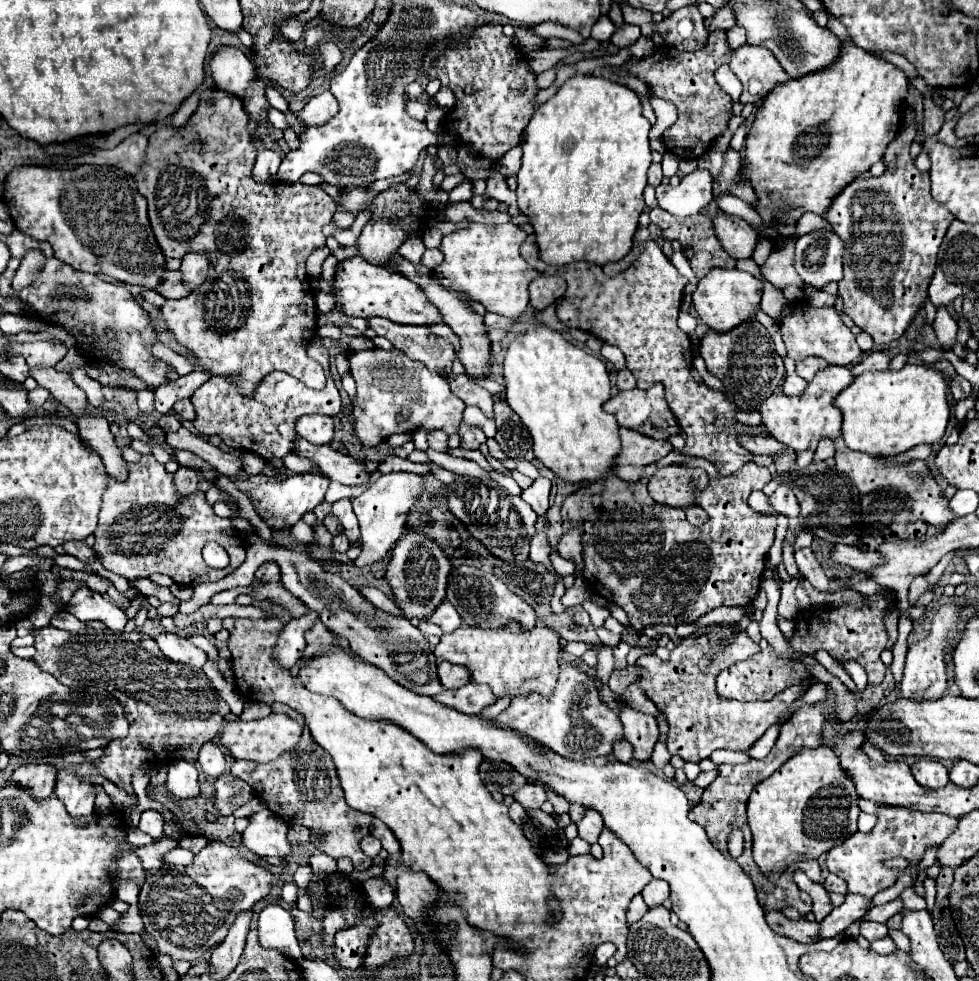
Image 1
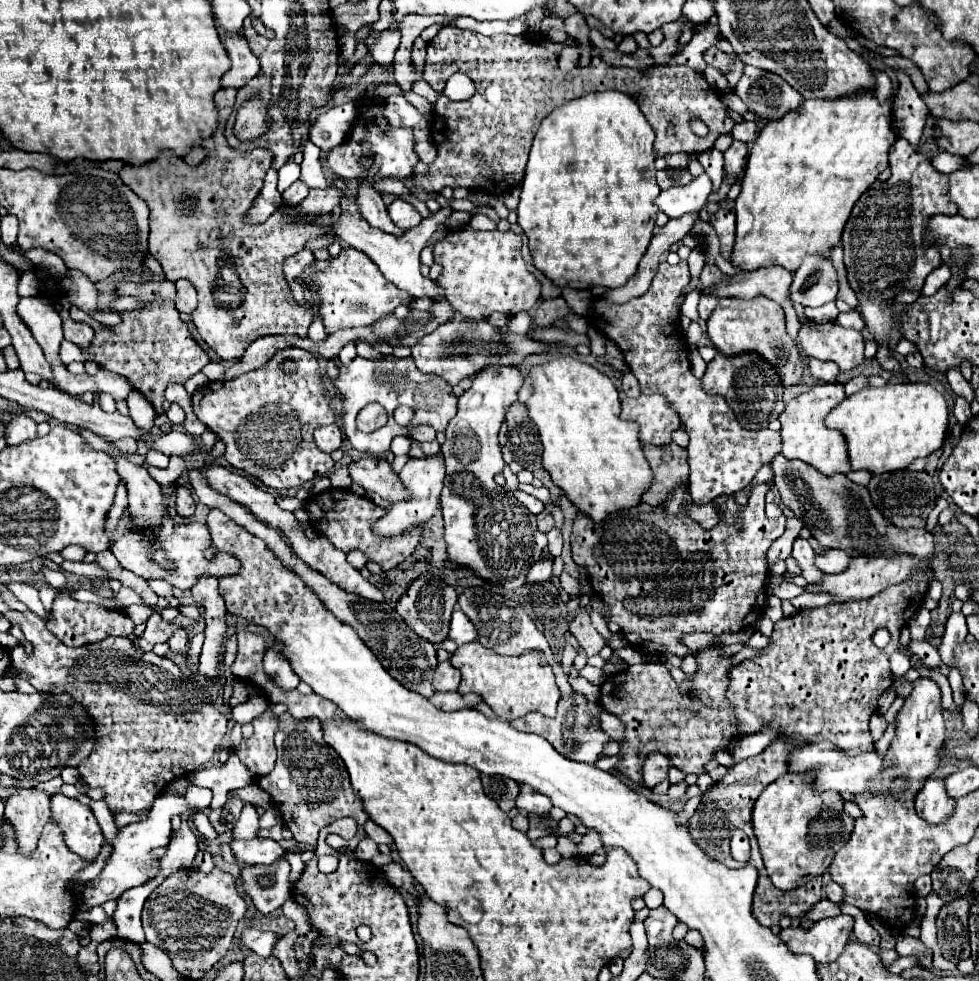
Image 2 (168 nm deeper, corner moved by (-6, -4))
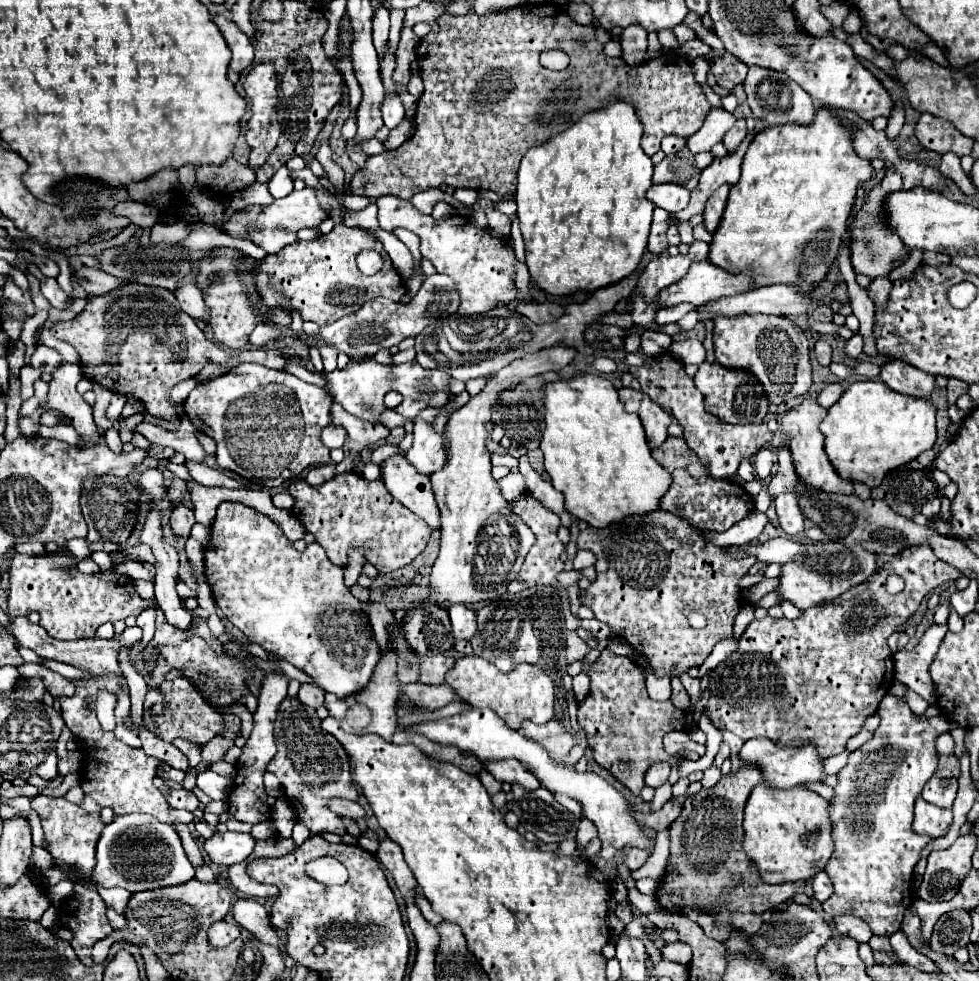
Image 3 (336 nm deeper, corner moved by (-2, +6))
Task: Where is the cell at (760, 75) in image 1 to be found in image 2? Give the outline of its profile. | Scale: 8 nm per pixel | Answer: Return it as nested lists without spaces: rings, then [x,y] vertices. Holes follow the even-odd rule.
[[[754,66],[744,68],[734,92],[744,100],[750,112],[766,120],[782,118],[786,112],[798,110],[804,102],[804,98],[790,88],[786,80],[774,76],[774,72],[762,72],[762,68]]]

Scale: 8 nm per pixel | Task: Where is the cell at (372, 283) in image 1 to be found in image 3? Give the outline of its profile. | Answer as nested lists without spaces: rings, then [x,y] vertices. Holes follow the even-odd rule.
[[[336,224],[330,234],[320,234],[314,240],[296,240],[294,244],[268,254],[262,264],[254,268],[254,282],[266,308],[286,308],[288,312],[296,310],[302,320],[326,326],[358,310],[366,300],[384,296],[398,302],[406,294],[402,276],[386,262],[390,262],[390,256],[378,238],[370,238],[370,234],[362,234],[358,228]],[[366,248],[378,250],[384,258],[384,268],[374,276],[362,274],[356,266],[358,252]]]

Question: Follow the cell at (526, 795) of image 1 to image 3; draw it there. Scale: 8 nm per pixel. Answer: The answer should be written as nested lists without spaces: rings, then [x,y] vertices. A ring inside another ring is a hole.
[[[502,760],[502,762],[486,762],[484,768],[500,782],[508,784],[522,784],[528,790],[540,788],[538,778],[532,772],[526,772],[518,760]]]

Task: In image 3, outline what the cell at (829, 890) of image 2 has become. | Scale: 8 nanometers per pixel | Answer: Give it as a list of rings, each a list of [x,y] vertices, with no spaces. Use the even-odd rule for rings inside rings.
[[[820,872],[812,880],[812,888],[814,888],[814,898],[818,902],[826,902],[832,896],[832,882],[830,882],[830,878],[826,878],[826,872]]]

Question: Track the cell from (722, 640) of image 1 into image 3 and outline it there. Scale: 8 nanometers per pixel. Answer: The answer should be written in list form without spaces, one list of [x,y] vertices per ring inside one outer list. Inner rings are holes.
[[[604,648],[596,662],[582,660],[582,672],[590,676],[590,692],[586,694],[584,702],[578,708],[578,724],[586,732],[588,746],[592,748],[592,758],[596,764],[604,766],[618,782],[622,782],[634,796],[640,796],[640,790],[644,788],[644,774],[646,770],[656,762],[668,762],[676,764],[678,758],[670,756],[662,748],[662,738],[670,730],[686,730],[688,728],[688,714],[678,710],[670,700],[668,702],[654,702],[650,700],[644,684],[642,670],[626,656],[616,656],[608,648]]]

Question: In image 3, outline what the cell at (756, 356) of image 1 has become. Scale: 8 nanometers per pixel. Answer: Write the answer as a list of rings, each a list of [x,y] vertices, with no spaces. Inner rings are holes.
[[[702,362],[698,366],[698,374],[694,376],[696,388],[704,394],[706,412],[718,416],[726,424],[758,424],[764,422],[770,402],[764,394],[762,384],[748,370],[728,370],[720,364]]]

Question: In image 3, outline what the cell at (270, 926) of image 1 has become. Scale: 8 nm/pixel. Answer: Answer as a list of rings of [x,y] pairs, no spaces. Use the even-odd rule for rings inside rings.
[[[226,920],[214,922],[208,928],[208,942],[210,942],[212,948],[224,948],[230,942],[234,942],[236,938],[238,938],[238,926],[236,924],[230,924]]]

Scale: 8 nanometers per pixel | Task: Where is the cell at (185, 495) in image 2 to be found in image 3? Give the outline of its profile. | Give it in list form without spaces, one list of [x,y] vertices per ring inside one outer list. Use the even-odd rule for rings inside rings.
[[[178,506],[172,510],[172,516],[170,516],[170,528],[176,536],[180,538],[188,538],[190,536],[190,528],[194,524],[194,512],[186,506]]]

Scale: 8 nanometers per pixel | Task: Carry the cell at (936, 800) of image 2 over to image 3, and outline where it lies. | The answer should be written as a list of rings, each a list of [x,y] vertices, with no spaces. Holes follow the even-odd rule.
[[[922,798],[916,800],[916,812],[912,822],[912,830],[916,834],[940,838],[948,832],[950,824],[952,824],[952,810],[942,810],[938,806],[932,806]]]

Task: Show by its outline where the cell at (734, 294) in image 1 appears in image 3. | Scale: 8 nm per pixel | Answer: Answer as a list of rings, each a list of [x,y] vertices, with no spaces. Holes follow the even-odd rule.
[[[736,316],[714,322],[716,362],[726,368],[746,368],[764,386],[772,406],[804,396],[812,386],[808,340],[804,330],[782,316]]]

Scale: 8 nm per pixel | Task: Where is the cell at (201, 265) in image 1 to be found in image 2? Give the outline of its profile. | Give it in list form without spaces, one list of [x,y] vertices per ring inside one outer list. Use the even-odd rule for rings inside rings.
[[[176,280],[176,288],[178,288],[178,294],[176,294],[176,308],[180,312],[192,312],[196,308],[196,292],[194,292],[194,286],[190,284],[190,280]]]

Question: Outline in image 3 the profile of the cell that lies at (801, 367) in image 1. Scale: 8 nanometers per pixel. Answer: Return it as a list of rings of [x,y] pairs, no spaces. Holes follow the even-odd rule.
[[[818,340],[818,342],[816,342],[816,346],[814,346],[814,354],[816,354],[818,364],[822,364],[822,366],[830,366],[830,362],[832,362],[832,348],[830,348],[830,344],[828,344],[826,340]]]

